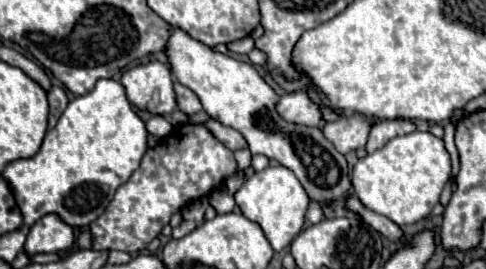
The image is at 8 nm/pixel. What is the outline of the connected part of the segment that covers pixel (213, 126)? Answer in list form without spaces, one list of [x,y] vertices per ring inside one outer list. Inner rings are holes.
[[[208,119],[208,121],[204,121],[204,127],[220,141],[220,143],[224,143],[228,149],[232,149],[232,151],[236,151],[236,149],[242,149],[242,147],[248,147],[246,145],[246,141],[244,141],[244,137],[236,131],[236,129],[232,129],[232,127],[226,127],[226,125],[222,125],[222,123],[218,123],[216,119]]]

